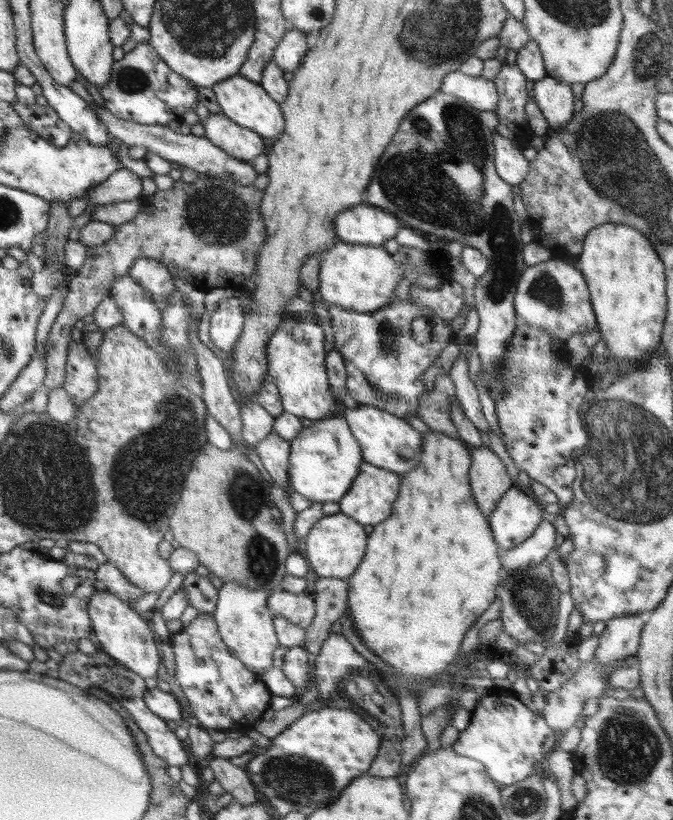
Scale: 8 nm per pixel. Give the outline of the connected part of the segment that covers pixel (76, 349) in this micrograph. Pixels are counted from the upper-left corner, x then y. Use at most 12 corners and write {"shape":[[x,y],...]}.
{"shape":[[73,343],[62,387],[75,408],[97,394],[96,362]]}

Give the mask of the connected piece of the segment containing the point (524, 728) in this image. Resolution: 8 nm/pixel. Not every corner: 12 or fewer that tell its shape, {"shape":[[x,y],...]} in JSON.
{"shape":[[516,695],[479,698],[454,753],[501,787],[548,776],[559,737]]}

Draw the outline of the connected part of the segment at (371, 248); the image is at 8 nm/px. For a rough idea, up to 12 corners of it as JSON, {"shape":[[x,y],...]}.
{"shape":[[338,240],[322,253],[318,292],[370,312],[402,277],[383,246]]}

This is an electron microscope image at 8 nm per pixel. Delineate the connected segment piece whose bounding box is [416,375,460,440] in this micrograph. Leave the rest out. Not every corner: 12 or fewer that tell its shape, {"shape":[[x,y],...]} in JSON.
{"shape":[[450,375],[438,376],[419,399],[416,416],[436,432],[460,439],[450,420],[457,400]]}

